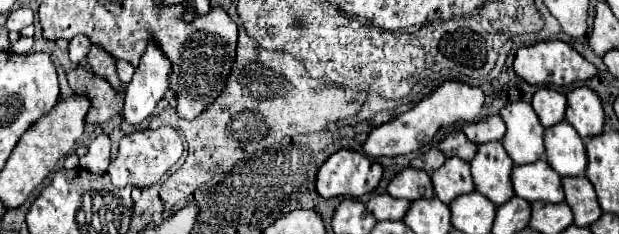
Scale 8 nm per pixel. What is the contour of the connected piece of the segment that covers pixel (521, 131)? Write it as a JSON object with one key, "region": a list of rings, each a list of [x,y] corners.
{"region":[[[514,102],[502,108],[506,134],[502,144],[514,164],[532,164],[544,158],[544,126],[528,102]]]}

